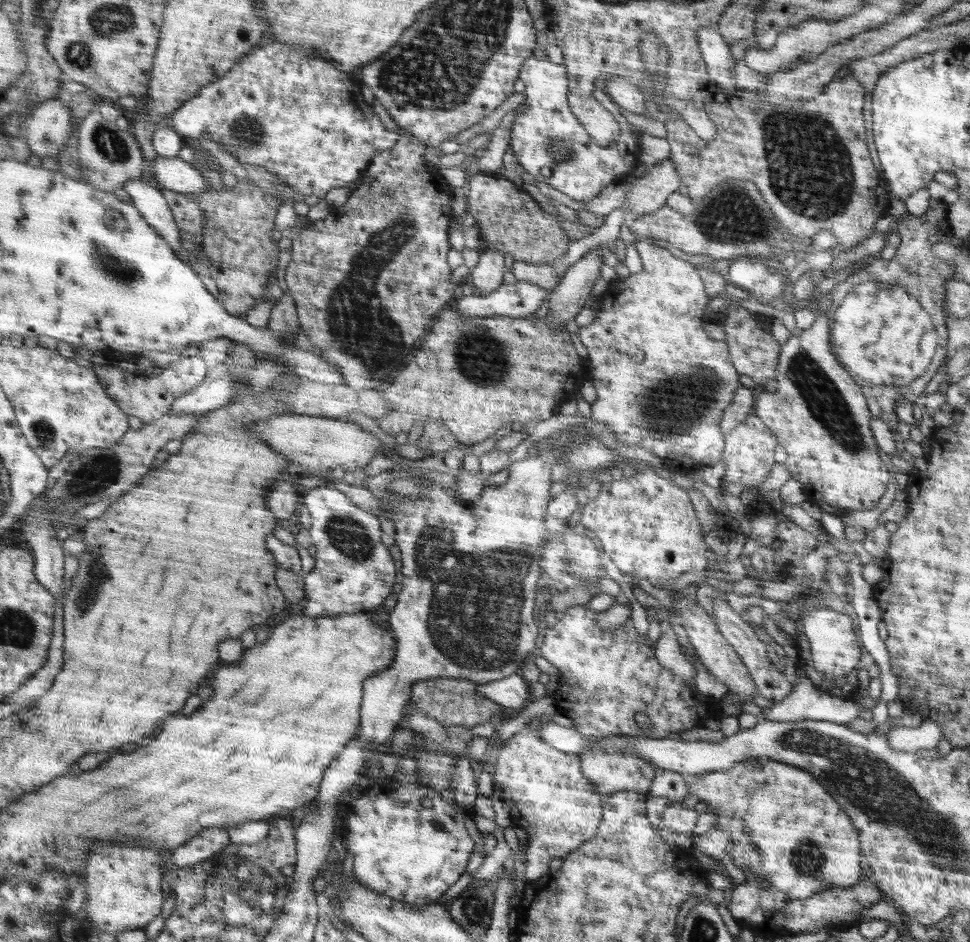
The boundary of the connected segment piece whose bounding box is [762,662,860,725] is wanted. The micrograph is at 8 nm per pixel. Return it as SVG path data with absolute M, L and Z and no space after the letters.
M796 662L796 684L799 690L780 700L775 707L762 709L762 720L791 722L802 720L826 720L846 725L859 719L860 706L854 700L842 699L810 687L802 662Z

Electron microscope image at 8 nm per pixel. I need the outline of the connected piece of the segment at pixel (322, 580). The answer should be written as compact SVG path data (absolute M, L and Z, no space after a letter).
M319 486L301 495L312 518L309 530L316 547L314 568L305 575L308 604L304 616L318 618L369 612L382 604L394 586L394 558L380 542L378 518L352 503L334 486Z

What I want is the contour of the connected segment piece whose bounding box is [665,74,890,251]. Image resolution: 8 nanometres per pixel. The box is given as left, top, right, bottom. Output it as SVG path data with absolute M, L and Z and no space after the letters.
M852 75L834 76L818 96L811 101L763 105L755 108L742 103L738 96L711 95L703 105L707 118L714 124L716 135L711 140L699 139L684 120L667 119L667 142L675 170L681 179L683 192L692 203L702 202L716 184L733 179L756 184L771 207L780 226L796 240L811 240L821 230L830 230L843 251L863 245L875 233L874 224L888 208L888 192L880 184L872 166L866 144L866 122L862 116L864 86Z

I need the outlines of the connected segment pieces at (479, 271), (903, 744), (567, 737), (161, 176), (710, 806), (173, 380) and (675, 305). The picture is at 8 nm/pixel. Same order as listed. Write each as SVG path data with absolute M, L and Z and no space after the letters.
M493 248L478 250L479 260L471 270L466 286L476 286L478 294L488 295L495 292L502 285L502 276L508 269L504 260L504 251Z
M922 721L916 728L895 727L887 734L891 742L892 750L900 752L914 752L918 748L937 748L938 742L943 738L943 728L939 723L931 721Z
M554 722L544 724L542 728L540 728L540 731L536 733L538 733L538 737L540 737L542 741L565 753L574 752L574 754L580 755L584 753L586 748L590 748L590 745L588 745L590 739L582 737L582 735L573 728L563 728Z
M160 156L153 163L153 172L158 184L180 193L202 194L210 189L210 183L200 173L198 167L182 160L179 156L168 158Z
M764 758L757 770L746 774L742 766L734 770L715 770L687 779L688 793L706 802L707 810L716 816L714 829L732 838L732 863L740 870L750 870L753 876L764 876L778 891L792 900L806 900L830 888L850 888L858 885L861 835L851 816L840 807L835 796L806 770L778 760Z
M201 355L194 357L182 357L174 361L164 369L160 375L137 373L131 367L126 365L113 366L112 363L106 365L95 365L93 369L99 375L100 383L107 388L108 394L129 415L140 418L145 423L159 421L165 414L172 413L175 402L185 394L199 388L206 381L211 368L208 366L206 359Z
M635 241L632 244L636 251L640 253L640 258L642 258L642 272L630 274L623 281L617 280L610 283L608 292L600 298L601 304L596 309L592 323L578 327L577 336L586 347L586 350L588 350L586 358L590 362L591 367L589 378L592 379L592 384L597 392L597 399L590 404L591 420L602 422L611 427L619 445L627 446L628 448L635 446L644 448L644 450L651 450L652 456L658 456L661 463L672 468L673 471L690 472L695 469L708 467L709 465L717 466L721 462L724 449L726 448L726 436L723 434L722 420L724 413L730 408L735 398L736 390L741 386L740 374L731 361L733 356L730 354L730 347L727 345L727 342L710 338L708 332L704 329L704 326L708 326L709 322L717 320L717 315L710 316L706 313L709 296L704 291L704 283L697 273L697 267L688 261L670 256L667 249L652 244L652 241Z

